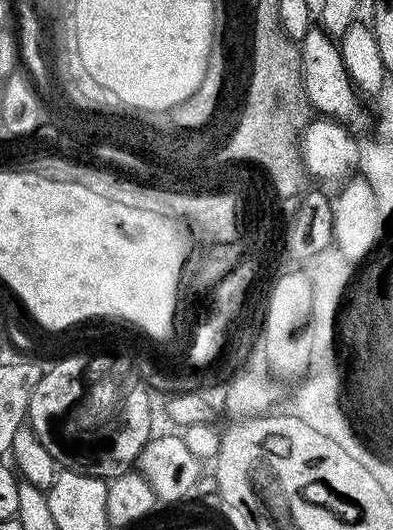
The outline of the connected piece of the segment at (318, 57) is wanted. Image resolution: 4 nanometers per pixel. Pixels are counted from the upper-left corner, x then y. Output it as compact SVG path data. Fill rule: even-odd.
M310 28L305 33L305 37L300 39L299 49L301 51L301 75L310 107L318 115L336 119L349 128L356 128L355 126L364 120L365 110L361 107L362 99L354 89L353 81L349 78L347 68L343 64L338 43L323 29Z

